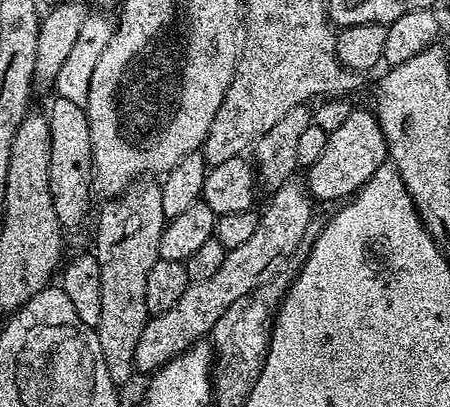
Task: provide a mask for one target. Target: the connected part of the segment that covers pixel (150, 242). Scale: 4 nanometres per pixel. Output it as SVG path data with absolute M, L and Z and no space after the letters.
M137 182L125 189L120 196L110 199L109 204L101 212L97 220L97 248L95 255L99 262L99 275L103 278L103 307L99 314L99 322L95 325L99 346L103 350L103 362L107 362L107 374L111 374L113 383L124 386L135 376L133 359L135 345L139 342L139 334L143 334L143 326L150 317L146 303L147 274L158 259L159 238L165 229L167 217L163 214L163 194L160 183Z

